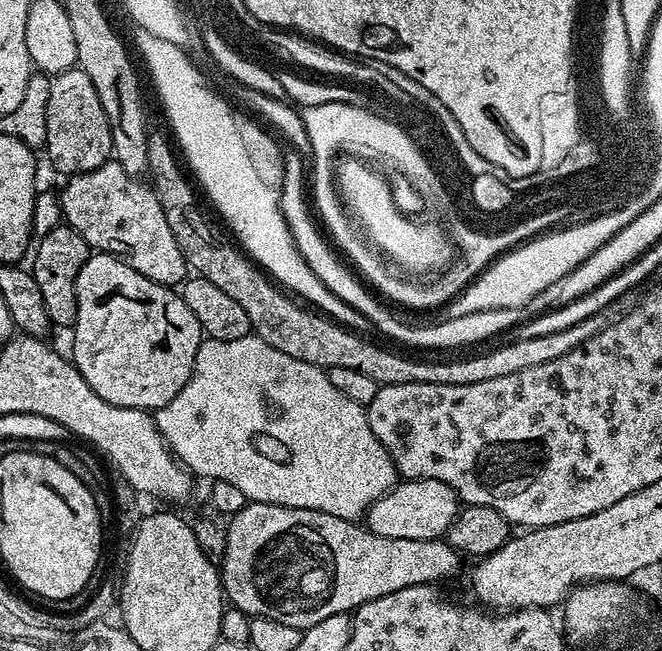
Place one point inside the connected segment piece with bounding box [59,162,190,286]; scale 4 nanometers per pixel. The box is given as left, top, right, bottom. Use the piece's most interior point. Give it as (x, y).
(117, 214)

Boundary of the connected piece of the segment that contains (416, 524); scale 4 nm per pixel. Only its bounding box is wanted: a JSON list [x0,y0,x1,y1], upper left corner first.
[366,478,461,540]

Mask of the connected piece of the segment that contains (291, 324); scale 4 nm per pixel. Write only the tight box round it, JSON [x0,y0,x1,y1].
[240,280,634,386]

